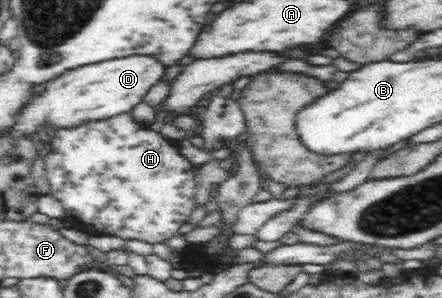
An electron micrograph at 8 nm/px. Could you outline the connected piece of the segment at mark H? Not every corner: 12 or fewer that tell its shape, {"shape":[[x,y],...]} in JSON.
{"shape":[[130,112],[56,128],[50,193],[84,232],[160,244],[192,165]]}

